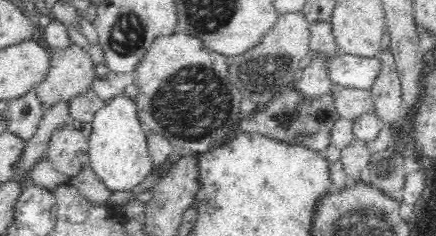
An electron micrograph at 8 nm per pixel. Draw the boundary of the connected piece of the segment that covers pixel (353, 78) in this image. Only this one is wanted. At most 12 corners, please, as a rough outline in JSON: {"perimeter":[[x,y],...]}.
{"perimeter":[[342,53],[327,58],[328,80],[368,89],[378,77],[378,58]]}

